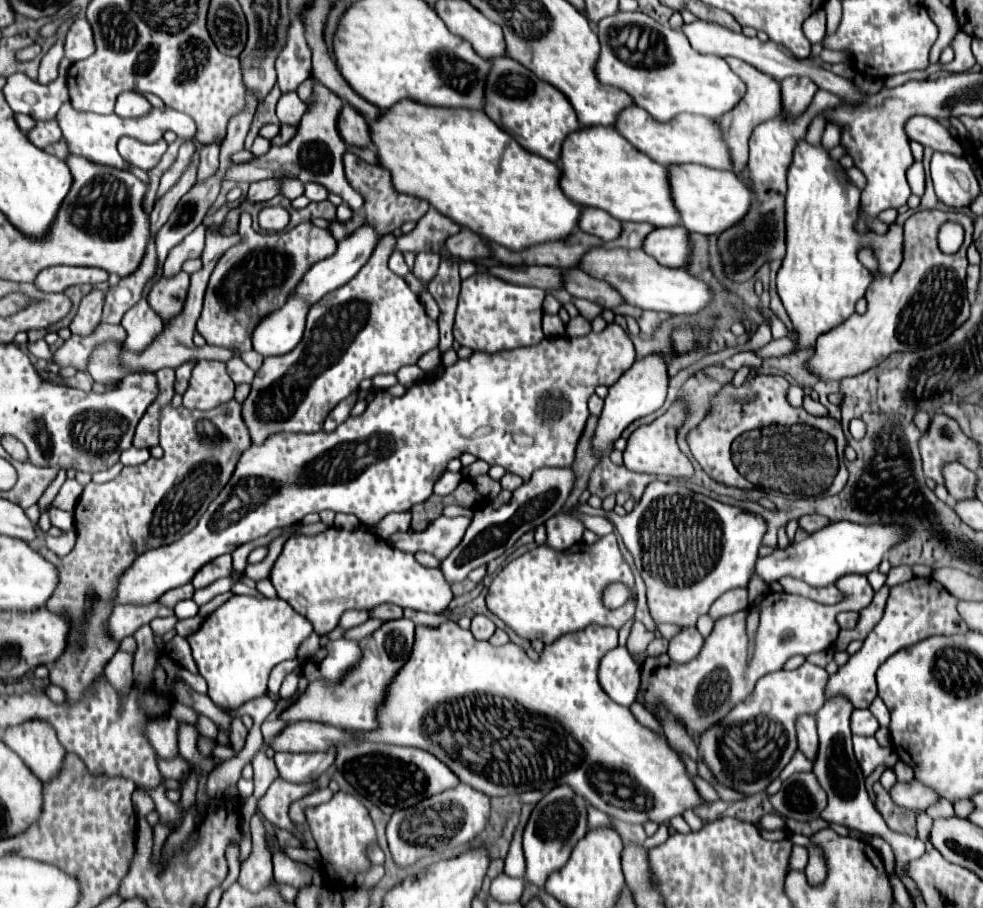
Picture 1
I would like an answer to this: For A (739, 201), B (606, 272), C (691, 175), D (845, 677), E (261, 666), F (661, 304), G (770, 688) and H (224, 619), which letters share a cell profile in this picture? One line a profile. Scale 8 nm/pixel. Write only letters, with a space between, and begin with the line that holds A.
A C
B F
D
E H
G

